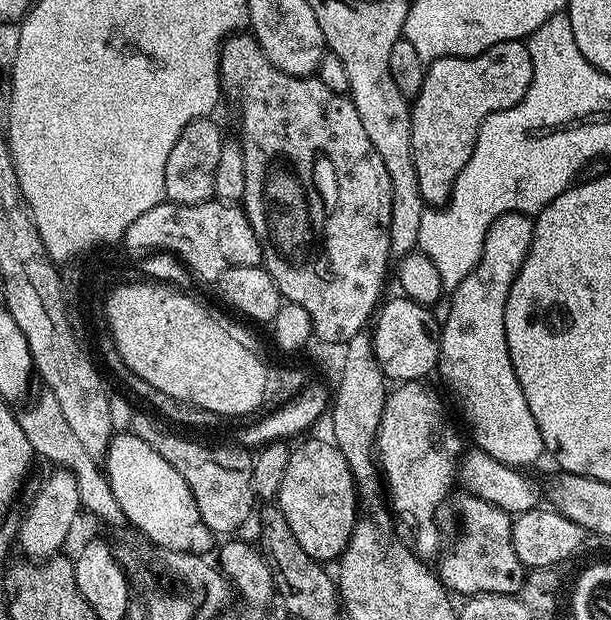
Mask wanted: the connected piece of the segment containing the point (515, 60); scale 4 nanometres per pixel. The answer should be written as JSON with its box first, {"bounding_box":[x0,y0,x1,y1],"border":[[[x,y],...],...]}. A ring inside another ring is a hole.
{"bounding_box":[411,41,533,207],"border":[[[506,41],[489,47],[476,57],[442,57],[426,66],[421,91],[411,105],[413,127],[413,163],[417,167],[417,183],[421,186],[424,202],[431,207],[442,207],[451,200],[457,175],[469,163],[481,123],[502,109],[521,103],[533,77],[533,65],[523,41]]]}

